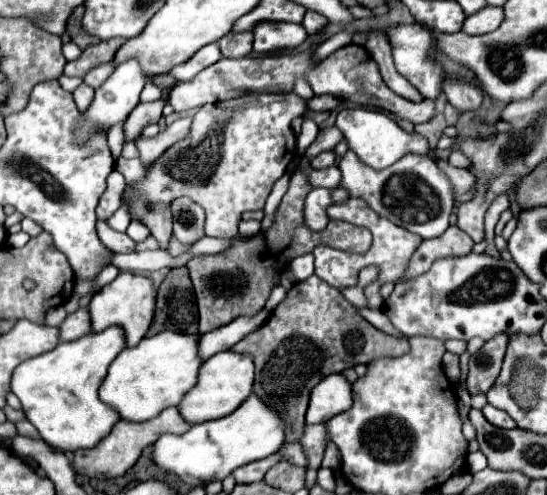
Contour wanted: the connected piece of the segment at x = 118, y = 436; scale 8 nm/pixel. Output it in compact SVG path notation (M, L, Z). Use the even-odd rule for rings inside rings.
M166 408L164 412L160 412L156 418L134 424L134 422L124 422L120 420L118 424L114 424L112 432L100 440L98 446L90 448L90 450L76 450L74 452L74 470L76 474L88 476L88 478L118 478L122 474L126 474L128 468L132 468L138 460L138 456L142 454L142 450L150 444L154 444L162 434L184 434L190 426L182 420L178 408Z

